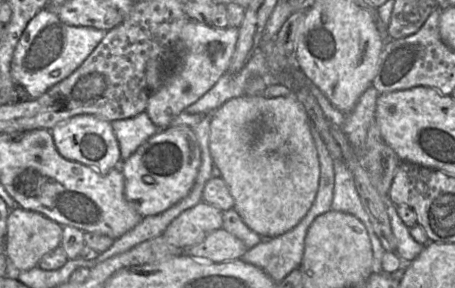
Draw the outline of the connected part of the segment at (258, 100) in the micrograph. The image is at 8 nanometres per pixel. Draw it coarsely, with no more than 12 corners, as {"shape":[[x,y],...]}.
{"shape":[[296,95],[211,114],[209,150],[263,239],[308,213],[320,164]]}

